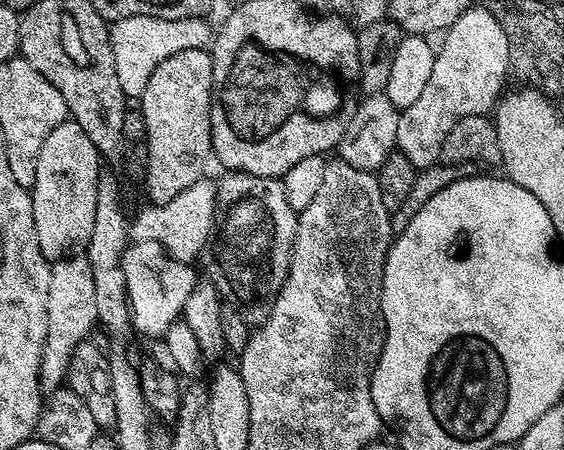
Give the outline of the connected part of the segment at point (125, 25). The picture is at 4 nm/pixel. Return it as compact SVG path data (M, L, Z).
M133 16L115 20L109 25L112 42L112 58L116 58L116 78L120 78L120 90L128 98L141 97L148 78L152 78L156 66L180 50L206 48L212 40L212 28L205 24L202 16L192 18L152 18Z

